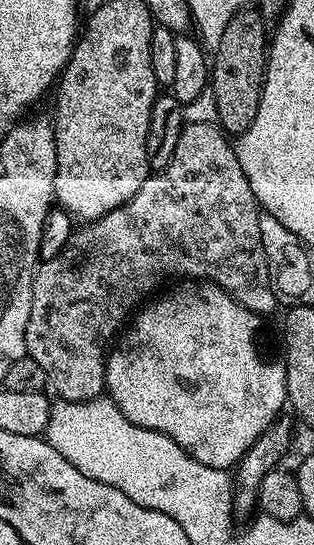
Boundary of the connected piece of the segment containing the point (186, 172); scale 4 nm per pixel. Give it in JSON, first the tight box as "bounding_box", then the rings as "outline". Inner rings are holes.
{"bounding_box":[25,123,279,403],"outline":[[[186,123],[179,133],[179,145],[175,145],[175,153],[172,154],[171,161],[167,161],[167,165],[162,171],[150,173],[143,181],[143,185],[139,185],[139,193],[135,193],[135,197],[131,197],[121,207],[115,208],[114,211],[107,213],[103,217],[86,222],[82,226],[85,228],[82,231],[75,232],[66,241],[65,248],[58,255],[51,256],[46,263],[44,260],[38,266],[37,272],[33,275],[31,317],[27,321],[27,333],[25,334],[25,349],[28,358],[35,360],[43,369],[43,373],[47,373],[51,387],[54,387],[61,394],[58,396],[64,402],[85,403],[88,399],[98,398],[106,390],[105,365],[107,362],[107,348],[114,342],[118,332],[126,326],[131,312],[142,302],[140,299],[144,295],[150,294],[149,296],[152,296],[154,294],[152,291],[164,279],[186,278],[185,280],[189,281],[215,283],[218,287],[223,288],[231,297],[235,297],[235,301],[239,301],[247,309],[251,309],[259,316],[268,317],[273,310],[278,310],[279,304],[269,284],[267,257],[263,253],[263,237],[259,237],[259,221],[261,217],[262,212],[258,208],[257,198],[251,193],[251,185],[247,181],[247,177],[243,177],[243,169],[239,165],[239,157],[237,156],[234,144],[230,142],[225,132],[221,130],[217,123]]]}

